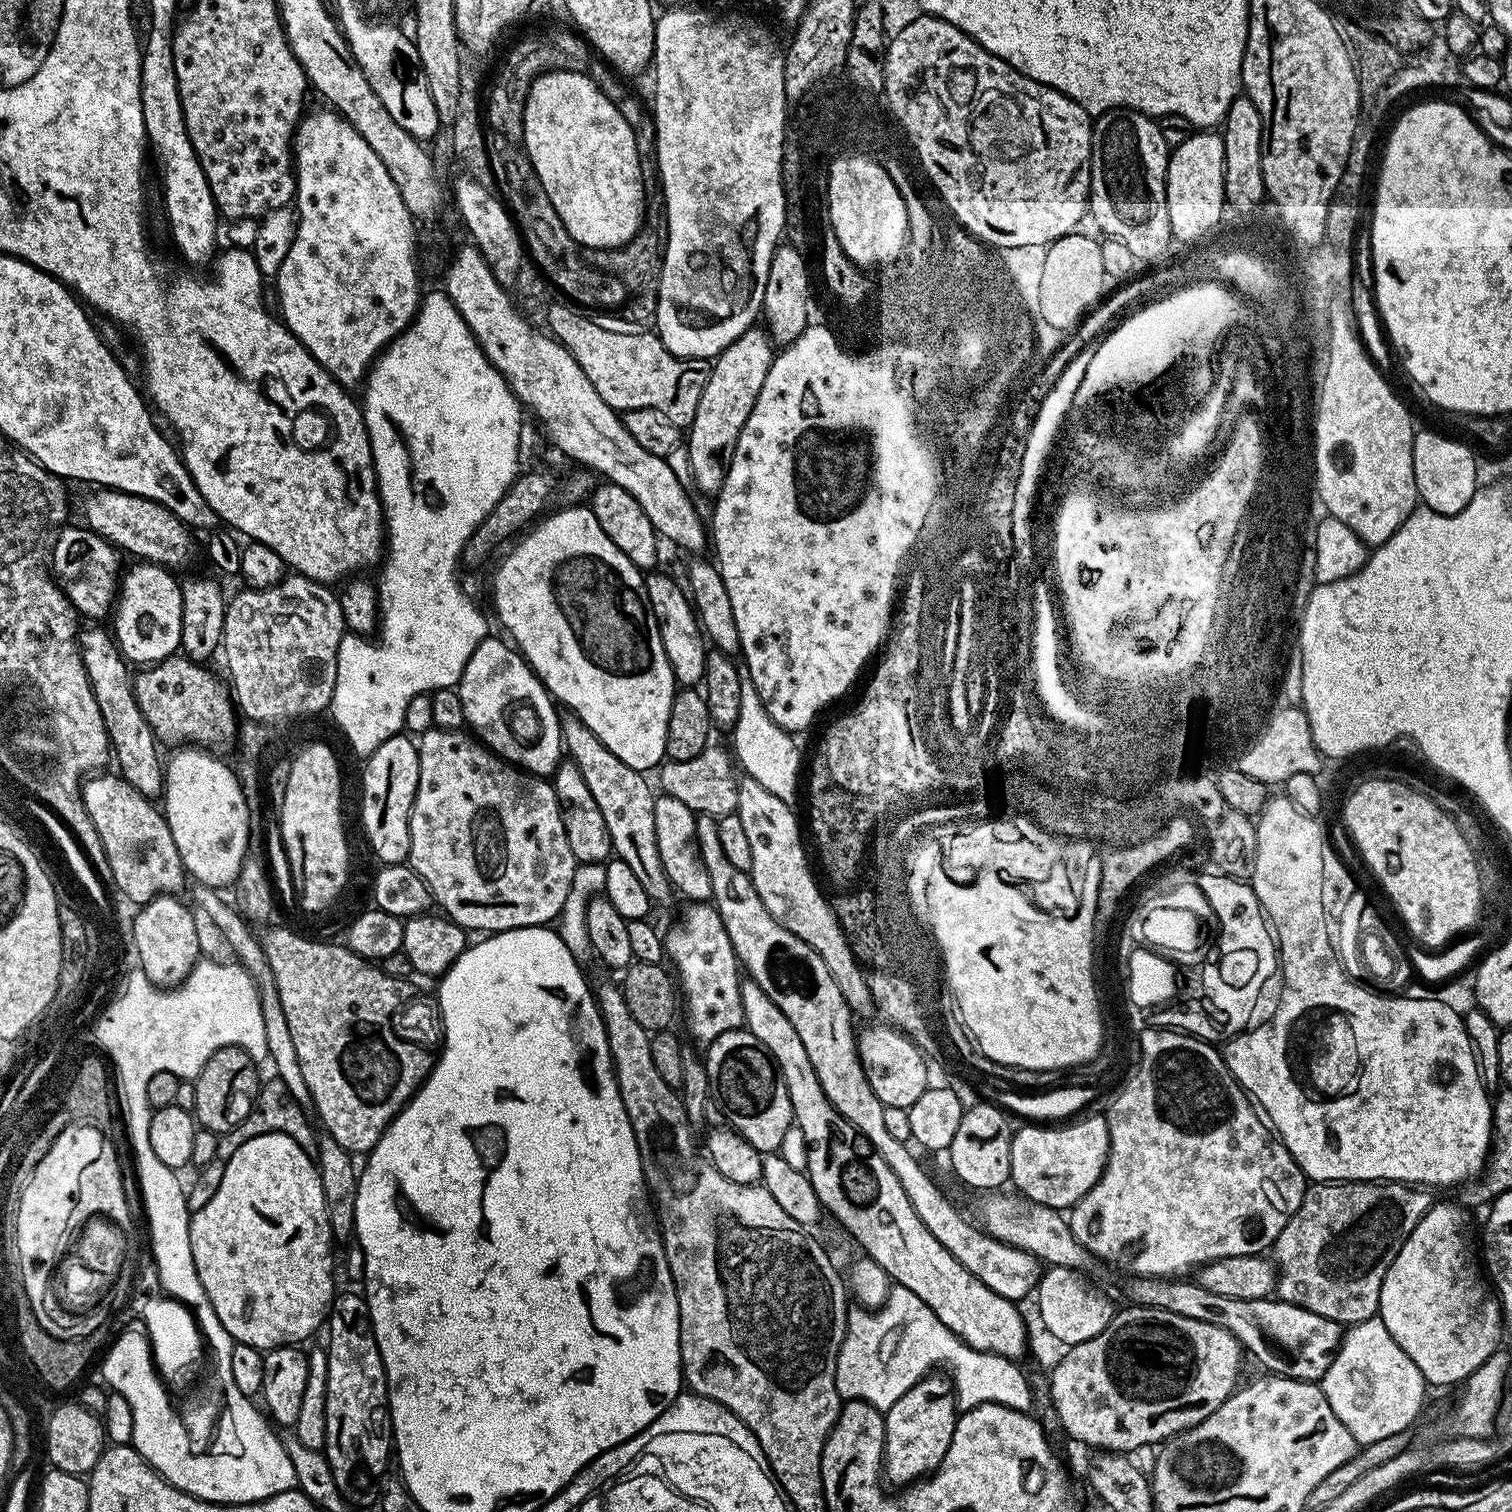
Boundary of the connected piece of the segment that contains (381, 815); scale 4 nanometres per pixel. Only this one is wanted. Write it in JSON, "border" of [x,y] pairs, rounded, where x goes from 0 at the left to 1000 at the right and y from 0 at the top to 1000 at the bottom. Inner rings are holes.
{"border":[[[265,485],[253,491],[241,502],[242,507],[239,513],[239,544],[246,563],[251,568],[252,572],[267,571],[269,569],[271,562],[271,538],[276,521],[277,501],[276,491],[271,486]]]}

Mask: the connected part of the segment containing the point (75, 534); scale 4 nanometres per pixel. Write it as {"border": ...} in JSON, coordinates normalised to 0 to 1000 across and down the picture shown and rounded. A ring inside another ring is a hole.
{"border":[[[42,348],[36,353],[33,360],[33,380],[48,402],[58,411],[69,411],[72,409],[78,396],[78,384],[81,381],[80,366],[73,358],[61,352],[58,348],[45,349]]]}

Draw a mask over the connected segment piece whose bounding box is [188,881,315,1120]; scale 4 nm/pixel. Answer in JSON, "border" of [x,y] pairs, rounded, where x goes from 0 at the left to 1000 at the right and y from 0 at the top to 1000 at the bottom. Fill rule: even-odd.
{"border":[[[128,583],[124,587],[126,589],[125,596],[139,608],[140,611],[146,616],[147,620],[151,623],[154,632],[160,640],[165,644],[166,648],[169,649],[171,657],[171,663],[173,667],[174,676],[176,680],[177,694],[179,703],[183,708],[183,714],[185,714],[190,724],[194,726],[200,737],[205,741],[208,739],[207,726],[202,718],[202,714],[200,712],[199,706],[197,705],[196,695],[194,694],[194,689],[192,685],[189,672],[187,669],[186,661],[184,660],[183,651],[181,649],[181,642],[179,640],[178,635],[176,634],[173,622],[167,618],[163,610],[163,608],[151,595],[146,593],[144,588],[138,585],[132,585]]]}

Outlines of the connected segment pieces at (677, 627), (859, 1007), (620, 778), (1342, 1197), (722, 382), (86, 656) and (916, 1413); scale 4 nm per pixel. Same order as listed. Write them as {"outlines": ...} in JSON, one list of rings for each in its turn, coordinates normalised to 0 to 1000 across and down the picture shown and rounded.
{"outlines":[[[[437,377],[427,380],[426,387],[427,393],[430,396],[430,401],[433,403],[433,409],[435,411],[435,417],[438,419],[438,430],[440,430],[440,435],[443,438],[443,443],[448,453],[462,453],[466,449],[470,429],[467,425],[462,405],[458,401],[456,392],[450,387],[450,390],[443,382],[438,381]]],[[[490,513],[488,517],[487,539],[495,556],[497,573],[495,577],[501,589],[501,594],[504,594],[504,599],[507,599],[507,602],[509,602],[511,606],[517,612],[522,615],[522,618],[530,620],[530,623],[533,623],[533,626],[538,628],[544,636],[546,636],[549,647],[552,647],[554,655],[557,655],[557,660],[564,670],[577,672],[578,667],[572,641],[569,641],[569,636],[561,624],[560,619],[556,614],[556,606],[548,599],[547,594],[540,585],[540,579],[534,572],[524,534],[517,530],[495,513]]],[[[371,473],[370,491],[375,502],[382,507],[388,520],[390,520],[390,525],[393,525],[393,530],[396,530],[396,536],[398,536],[398,541],[401,541],[401,549],[405,555],[405,563],[425,583],[427,591],[435,599],[439,598],[446,593],[446,587],[442,582],[440,575],[435,566],[435,555],[433,553],[433,532],[434,526],[428,519],[427,511],[419,509],[409,501],[397,491],[396,485],[388,480],[381,474]]],[[[912,780],[868,782],[862,786],[862,794],[851,808],[843,823],[843,835],[845,839],[843,856],[847,860],[861,864],[887,877],[900,876],[913,867],[914,848],[925,827],[933,819],[935,811],[940,808],[948,796],[948,789],[936,785]]],[[[503,216],[493,218],[491,224],[480,229],[480,231],[473,236],[467,258],[464,259],[462,271],[454,286],[457,319],[462,325],[474,327],[479,321],[481,310],[484,308],[487,293],[491,287],[491,282],[493,282],[493,276],[496,276],[499,271],[500,264],[504,258],[504,253],[507,253],[507,247],[511,237],[512,228],[507,219]]],[[[58,414],[58,416],[52,419],[53,435],[57,440],[57,446],[58,450],[61,452],[62,456],[62,464],[65,464],[65,470],[67,472],[67,478],[70,480],[70,485],[71,486],[71,491],[73,493],[73,499],[75,501],[75,505],[78,509],[79,513],[82,515],[86,520],[91,522],[94,526],[99,528],[103,528],[108,523],[108,505],[107,500],[106,503],[106,497],[103,495],[104,493],[104,487],[101,485],[100,480],[97,478],[97,475],[94,472],[93,468],[90,464],[90,460],[87,456],[88,446],[85,444],[85,440],[79,433],[79,429],[75,421],[68,418],[68,415]]],[[[614,909],[599,919],[599,922],[585,934],[584,978],[588,982],[600,983],[616,976],[623,964],[626,964],[626,959],[628,959],[633,938],[632,922],[626,909]]]]}

